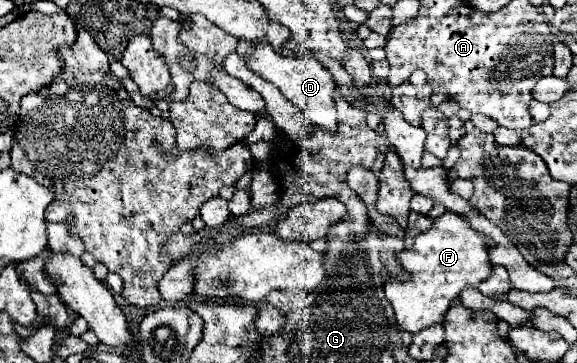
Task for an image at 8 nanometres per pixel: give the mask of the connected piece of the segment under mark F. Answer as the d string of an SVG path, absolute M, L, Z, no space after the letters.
M444 212L442 216L434 218L432 228L416 236L410 250L398 252L398 260L402 268L412 274L412 282L384 282L386 298L394 308L398 328L414 334L432 324L442 324L444 314L448 312L448 304L456 300L464 288L478 288L478 284L492 274L488 254L488 236L476 232L466 216Z

